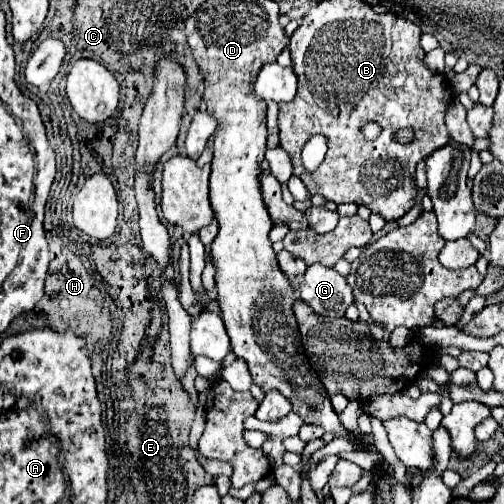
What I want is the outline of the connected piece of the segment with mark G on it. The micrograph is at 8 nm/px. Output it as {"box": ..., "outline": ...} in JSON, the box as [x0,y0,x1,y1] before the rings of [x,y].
{"box":[299,265,355,319],"outline":[[[311,265],[305,271],[303,283],[299,285],[299,295],[301,301],[305,301],[317,315],[327,319],[345,317],[347,307],[355,301],[345,277],[323,265]]]}

